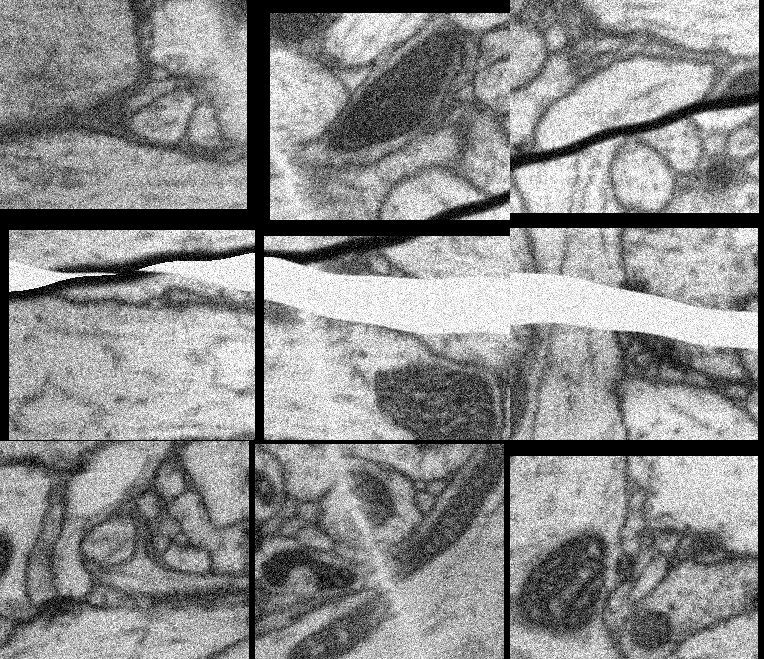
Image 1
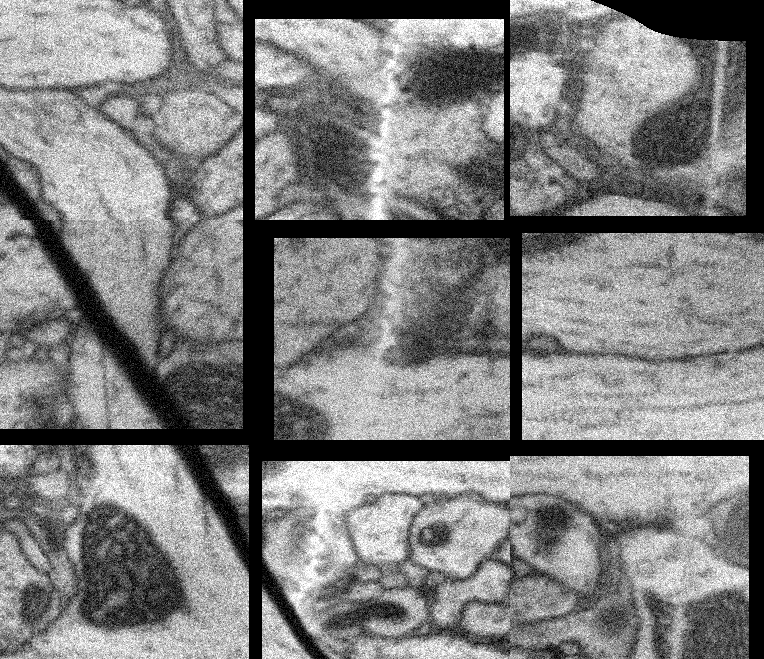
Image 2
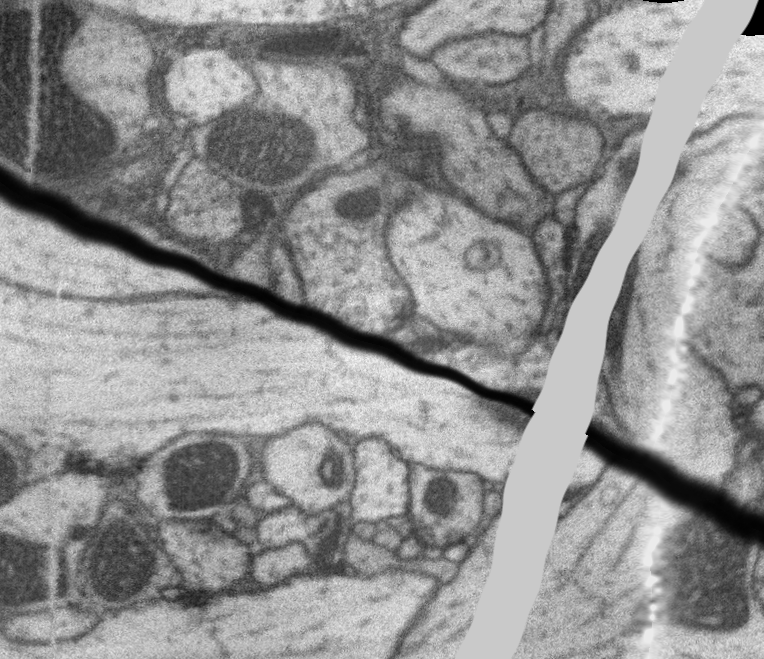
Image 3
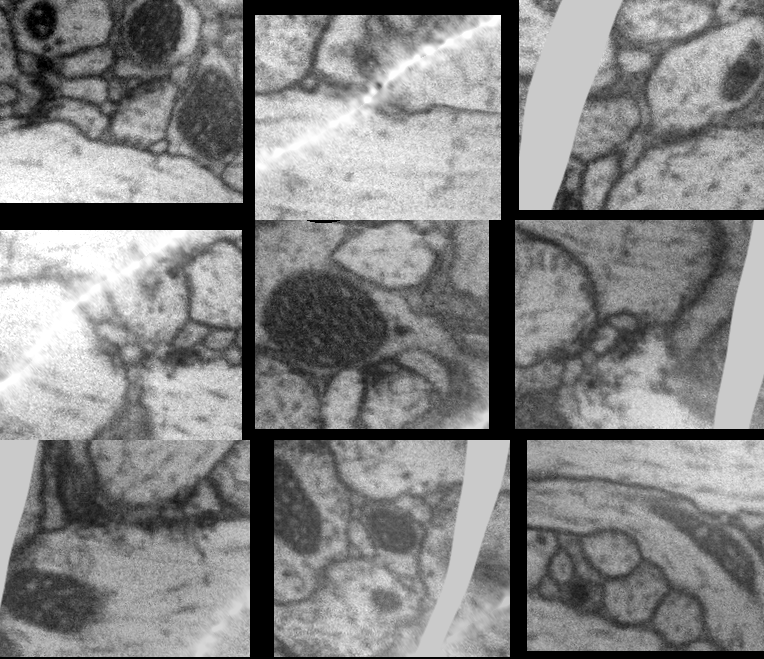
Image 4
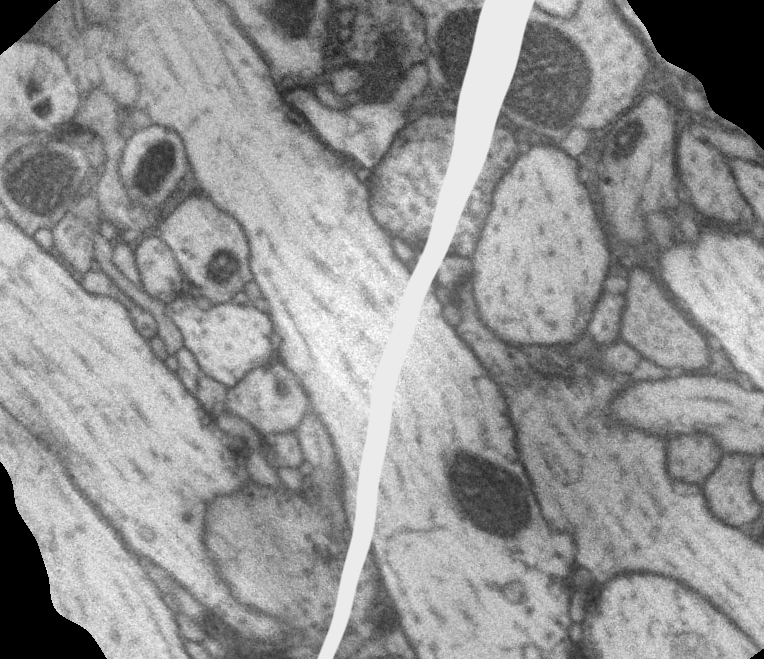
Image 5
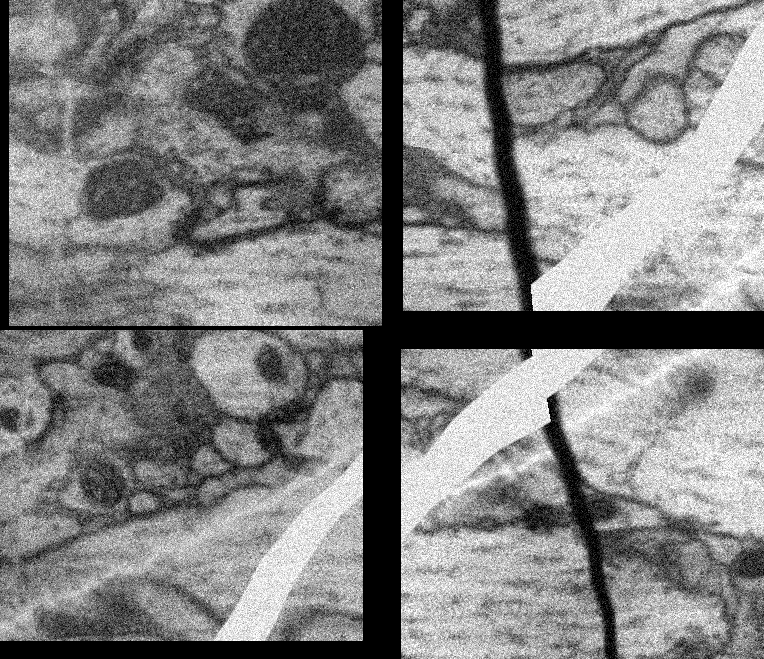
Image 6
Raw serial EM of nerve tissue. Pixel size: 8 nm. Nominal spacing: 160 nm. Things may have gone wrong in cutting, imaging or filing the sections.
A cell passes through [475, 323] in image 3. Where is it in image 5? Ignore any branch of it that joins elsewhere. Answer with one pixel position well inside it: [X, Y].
[542, 258]

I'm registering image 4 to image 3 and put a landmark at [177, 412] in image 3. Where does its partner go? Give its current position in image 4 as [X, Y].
[424, 219]

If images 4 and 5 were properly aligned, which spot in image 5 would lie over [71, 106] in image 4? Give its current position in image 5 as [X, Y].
[130, 295]

